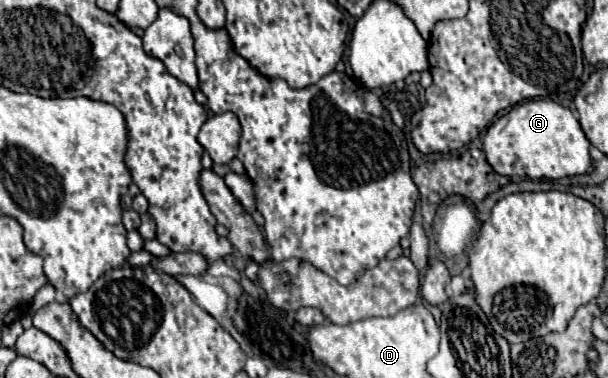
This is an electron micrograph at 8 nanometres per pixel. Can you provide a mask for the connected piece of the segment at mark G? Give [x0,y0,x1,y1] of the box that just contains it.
[482,99,592,179]

